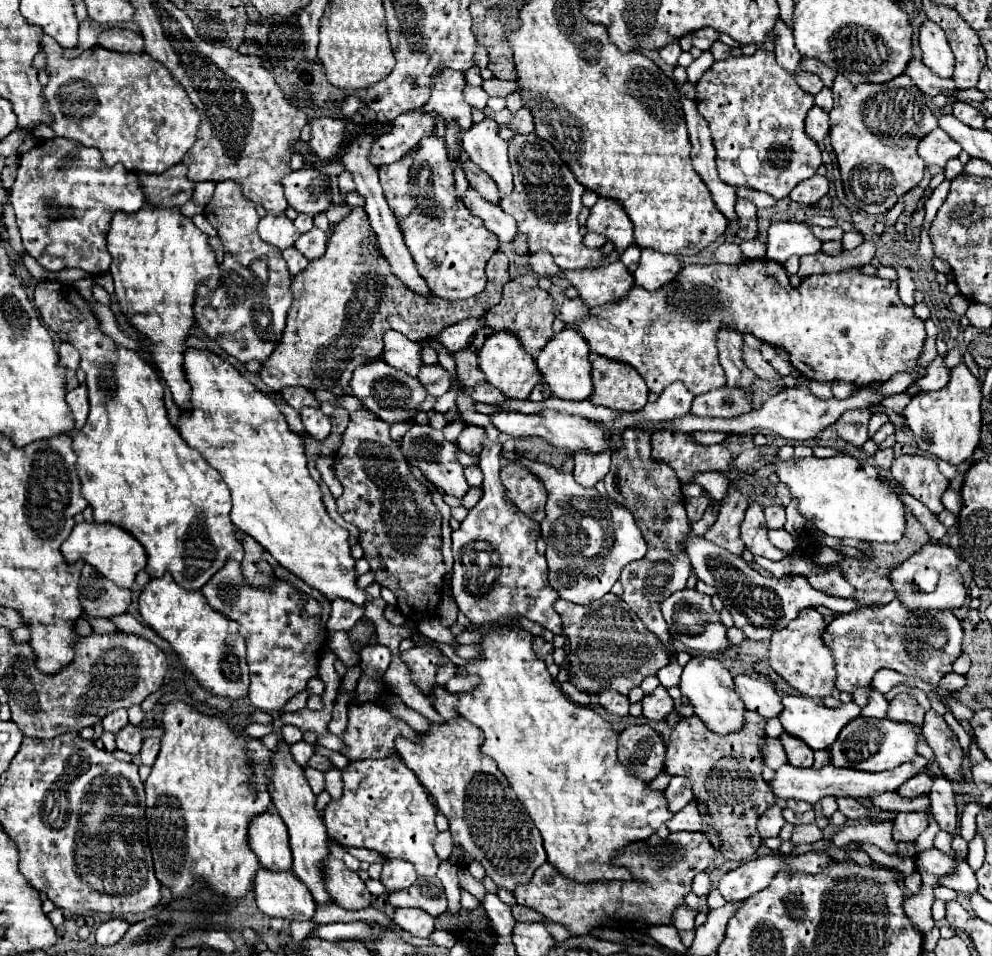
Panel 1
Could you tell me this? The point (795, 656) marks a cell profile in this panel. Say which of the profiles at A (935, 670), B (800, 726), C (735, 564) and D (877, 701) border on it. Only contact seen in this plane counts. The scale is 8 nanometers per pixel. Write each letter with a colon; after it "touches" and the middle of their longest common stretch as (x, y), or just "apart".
A: touches (831, 652)
B: touches (805, 695)
C: touches (791, 619)
D: apart

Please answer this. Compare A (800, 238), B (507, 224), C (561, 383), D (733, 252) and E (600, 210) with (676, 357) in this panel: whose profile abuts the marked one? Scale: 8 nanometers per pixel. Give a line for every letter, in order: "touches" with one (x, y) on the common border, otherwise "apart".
A: touches (774, 261)
B: apart
C: touches (580, 335)
D: touches (732, 264)
E: apart

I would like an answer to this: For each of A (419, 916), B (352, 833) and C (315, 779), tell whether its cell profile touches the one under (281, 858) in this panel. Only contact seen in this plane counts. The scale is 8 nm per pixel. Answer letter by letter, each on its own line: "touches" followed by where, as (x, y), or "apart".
A: apart
B: apart
C: apart

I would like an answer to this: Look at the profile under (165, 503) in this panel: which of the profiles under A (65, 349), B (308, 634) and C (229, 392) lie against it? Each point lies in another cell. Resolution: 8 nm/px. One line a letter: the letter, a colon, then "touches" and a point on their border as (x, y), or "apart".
A: touches (76, 350)
B: touches (220, 568)
C: touches (214, 469)

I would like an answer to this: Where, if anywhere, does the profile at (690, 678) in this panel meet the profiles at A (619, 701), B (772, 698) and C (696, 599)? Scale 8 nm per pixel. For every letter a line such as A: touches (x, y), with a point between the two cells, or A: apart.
A: apart
B: touches (738, 694)
C: touches (701, 654)

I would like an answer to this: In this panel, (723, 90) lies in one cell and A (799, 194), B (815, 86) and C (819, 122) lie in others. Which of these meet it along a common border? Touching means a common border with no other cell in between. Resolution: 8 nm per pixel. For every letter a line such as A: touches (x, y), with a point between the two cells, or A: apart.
A: touches (800, 181)
B: touches (802, 88)
C: touches (805, 127)

